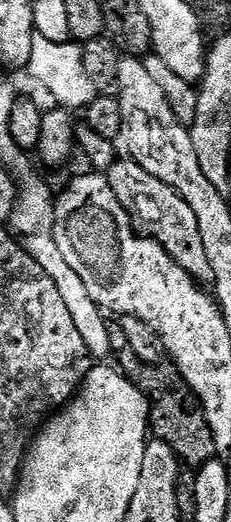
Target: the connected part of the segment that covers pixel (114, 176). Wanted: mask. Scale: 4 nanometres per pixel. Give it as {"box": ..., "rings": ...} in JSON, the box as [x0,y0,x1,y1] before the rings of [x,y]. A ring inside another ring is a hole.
{"box":[107,159,212,283],"rings":[[[117,159],[107,172],[111,191],[115,191],[115,199],[129,216],[133,224],[144,236],[152,237],[167,251],[167,255],[183,271],[187,271],[198,282],[205,283],[212,278],[211,263],[207,263],[207,250],[203,248],[203,239],[199,236],[199,223],[195,220],[195,211],[187,207],[187,203],[167,183],[155,179],[139,163],[132,159]]]}

